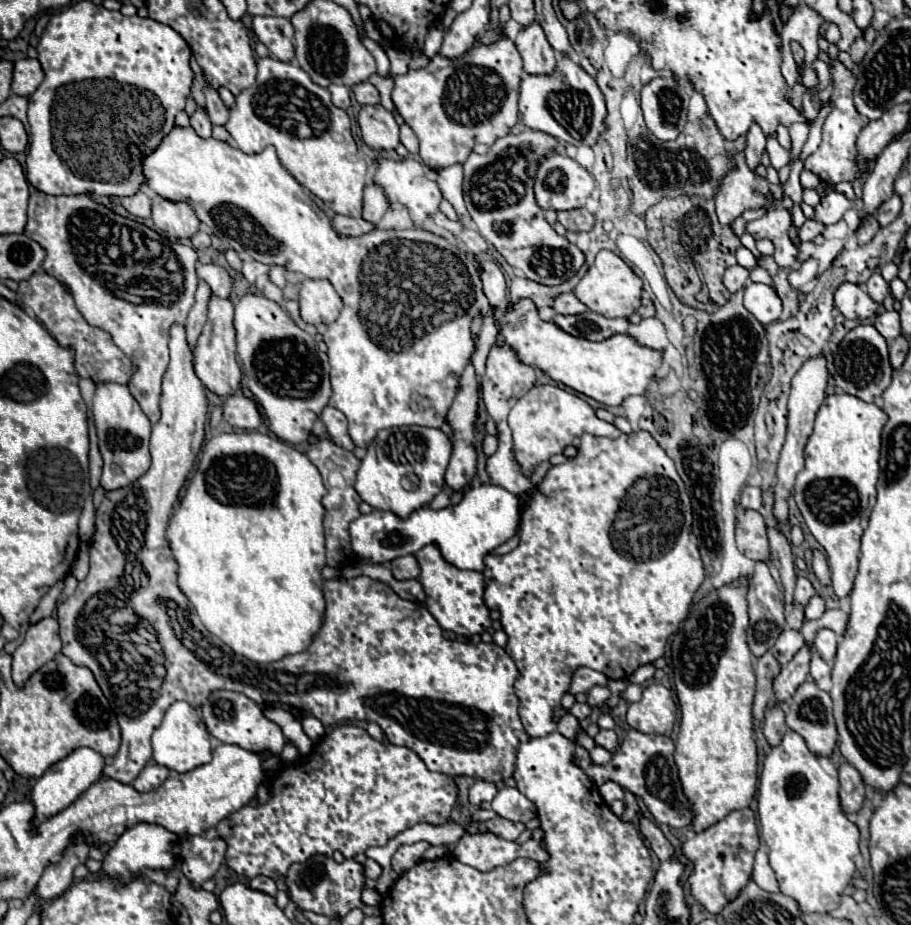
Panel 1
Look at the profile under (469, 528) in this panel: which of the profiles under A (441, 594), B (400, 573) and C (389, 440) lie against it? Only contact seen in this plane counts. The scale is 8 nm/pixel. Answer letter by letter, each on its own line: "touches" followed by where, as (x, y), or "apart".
A: touches (445, 560)
B: touches (401, 556)
C: touches (397, 514)

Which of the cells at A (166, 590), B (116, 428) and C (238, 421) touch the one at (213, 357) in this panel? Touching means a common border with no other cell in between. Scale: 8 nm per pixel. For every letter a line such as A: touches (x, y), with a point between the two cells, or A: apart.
A: touches (196, 375)
B: apart
C: touches (230, 395)

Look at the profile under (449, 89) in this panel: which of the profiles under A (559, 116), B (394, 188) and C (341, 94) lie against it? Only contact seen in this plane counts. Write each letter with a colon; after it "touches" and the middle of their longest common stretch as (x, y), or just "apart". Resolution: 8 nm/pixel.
A: touches (518, 93)
B: touches (422, 162)
C: apart

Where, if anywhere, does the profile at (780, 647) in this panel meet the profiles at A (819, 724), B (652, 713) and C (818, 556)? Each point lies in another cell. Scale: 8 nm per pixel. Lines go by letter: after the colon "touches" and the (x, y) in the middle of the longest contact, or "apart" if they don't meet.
A: apart
B: apart
C: apart

